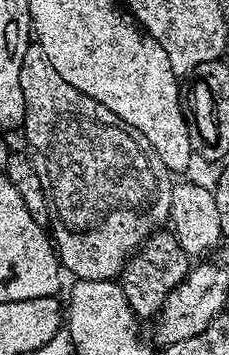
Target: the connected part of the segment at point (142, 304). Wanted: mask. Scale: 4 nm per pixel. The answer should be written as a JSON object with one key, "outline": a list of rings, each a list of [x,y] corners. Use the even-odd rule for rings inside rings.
{"outline":[[[159,229],[143,241],[130,260],[122,266],[120,284],[127,298],[128,305],[139,320],[150,321],[158,314],[159,309],[176,285],[180,285],[190,274],[191,256],[180,249],[176,237],[169,230]]]}

